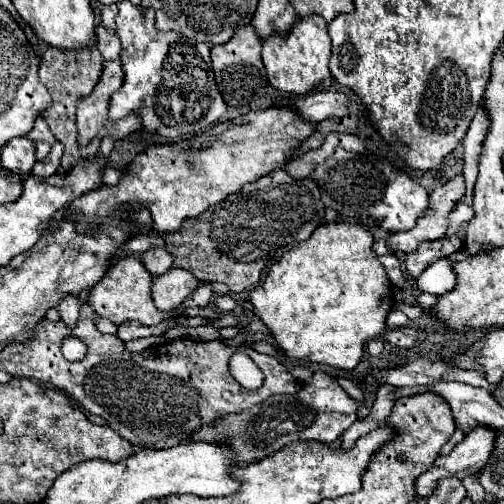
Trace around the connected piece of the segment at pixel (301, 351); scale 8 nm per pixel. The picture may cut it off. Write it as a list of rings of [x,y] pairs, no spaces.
[[[331,222],[331,224],[321,224],[315,228],[315,232],[311,234],[309,240],[297,244],[295,248],[291,248],[289,252],[283,254],[283,258],[279,262],[275,262],[267,274],[267,278],[261,282],[261,286],[257,286],[249,300],[253,302],[253,308],[255,308],[255,314],[265,322],[265,326],[271,330],[271,334],[275,336],[275,342],[277,342],[277,348],[283,350],[283,354],[295,362],[317,362],[317,364],[327,364],[327,366],[333,366],[333,368],[341,368],[341,370],[353,370],[361,356],[363,356],[363,350],[365,350],[365,344],[373,338],[377,338],[383,330],[385,330],[385,320],[387,320],[387,314],[391,312],[393,308],[393,286],[389,282],[389,276],[385,272],[385,266],[381,264],[379,256],[375,254],[373,250],[373,234],[371,230],[361,224],[361,222]]]

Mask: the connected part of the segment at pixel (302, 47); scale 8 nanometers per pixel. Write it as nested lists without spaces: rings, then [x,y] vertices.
[[[321,16],[299,18],[293,24],[291,34],[275,34],[263,42],[263,64],[267,70],[267,78],[273,88],[289,94],[311,94],[327,90],[331,86],[329,58],[331,38],[327,32],[327,22]]]

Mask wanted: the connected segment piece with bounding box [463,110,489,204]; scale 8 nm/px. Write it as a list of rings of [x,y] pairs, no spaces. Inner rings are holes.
[[[481,110],[475,114],[469,130],[467,130],[467,136],[463,140],[463,146],[465,146],[465,152],[463,152],[463,176],[465,176],[465,184],[467,184],[467,192],[465,192],[465,202],[467,204],[473,204],[473,186],[475,186],[475,180],[477,180],[477,160],[479,160],[479,154],[481,154],[481,144],[483,144],[483,138],[487,134],[487,112]]]

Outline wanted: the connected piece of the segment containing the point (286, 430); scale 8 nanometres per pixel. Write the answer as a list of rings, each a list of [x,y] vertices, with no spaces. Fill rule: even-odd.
[[[315,372],[313,378],[305,382],[297,396],[271,396],[263,404],[255,408],[247,408],[237,414],[229,414],[223,420],[217,420],[209,428],[201,428],[195,432],[195,440],[209,440],[229,444],[235,448],[239,462],[249,464],[251,460],[259,460],[271,456],[273,452],[301,440],[317,440],[331,444],[339,434],[345,432],[357,420],[357,402],[339,386],[337,378],[327,372]]]

